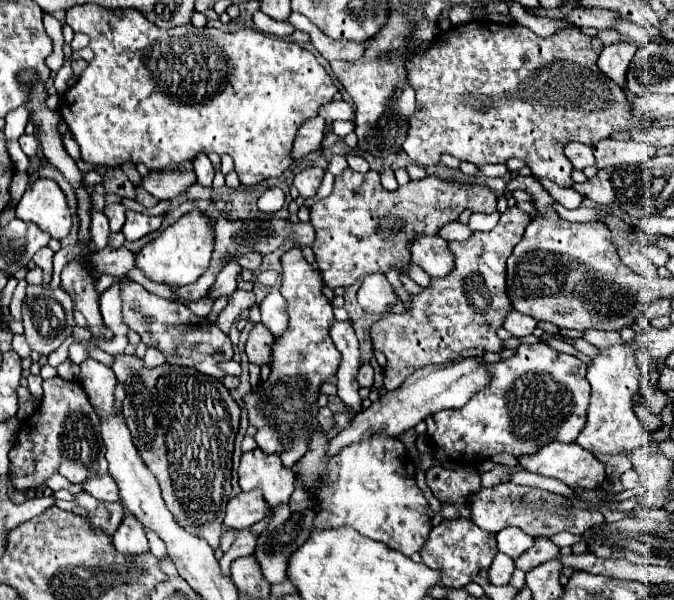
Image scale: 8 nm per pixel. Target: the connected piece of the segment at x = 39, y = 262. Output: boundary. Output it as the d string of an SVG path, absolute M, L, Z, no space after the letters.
M48 246L40 248L40 250L34 254L34 264L44 270L44 278L46 278L46 280L48 280L50 274L52 274L52 256L54 256L54 252L52 252Z

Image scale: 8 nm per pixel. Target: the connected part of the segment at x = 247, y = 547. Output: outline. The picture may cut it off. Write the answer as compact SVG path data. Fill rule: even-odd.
M242 530L236 538L236 542L230 546L228 552L224 552L224 556L218 560L220 562L220 570L224 576L228 576L228 566L236 560L236 558L242 558L242 556L250 556L254 552L254 546L256 546L256 536L250 534L248 530Z

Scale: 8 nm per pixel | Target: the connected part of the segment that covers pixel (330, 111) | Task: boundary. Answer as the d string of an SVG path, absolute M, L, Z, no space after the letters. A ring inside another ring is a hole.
M332 100L330 104L326 104L326 106L320 108L320 116L328 124L332 124L334 120L352 120L352 114L354 114L352 104L344 102L344 100Z

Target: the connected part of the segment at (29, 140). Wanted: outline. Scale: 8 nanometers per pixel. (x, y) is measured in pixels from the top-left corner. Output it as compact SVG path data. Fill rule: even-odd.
M22 136L20 138L20 148L22 148L22 152L28 156L28 158L32 158L32 156L36 156L38 154L38 140L36 140L36 136Z

